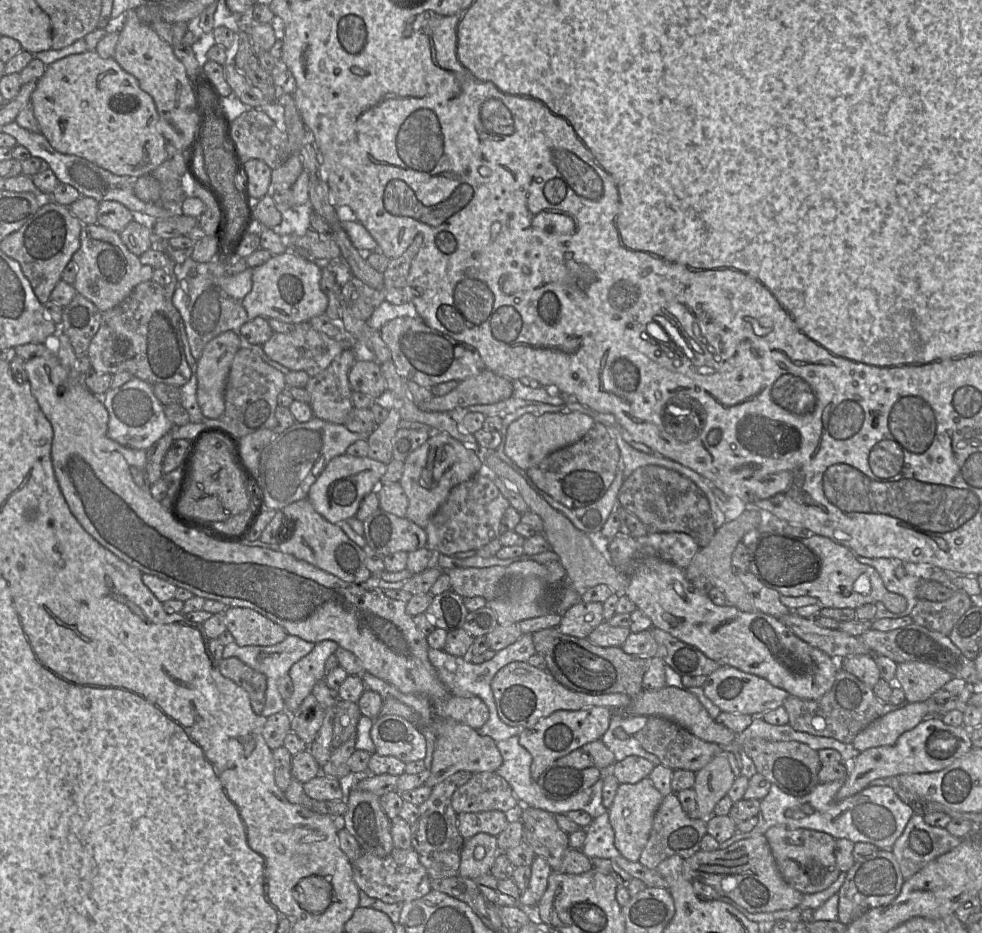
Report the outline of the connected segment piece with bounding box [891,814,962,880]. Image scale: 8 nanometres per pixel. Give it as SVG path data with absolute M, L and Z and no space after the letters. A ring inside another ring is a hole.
M914 814L891 851L901 873L910 878L930 861L951 851L962 842L945 828L928 825L922 815Z

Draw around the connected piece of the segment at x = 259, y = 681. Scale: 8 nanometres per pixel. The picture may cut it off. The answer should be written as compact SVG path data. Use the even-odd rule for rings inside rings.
M236 657L218 661L221 674L242 687L249 695L254 712L261 714L264 708L267 679Z

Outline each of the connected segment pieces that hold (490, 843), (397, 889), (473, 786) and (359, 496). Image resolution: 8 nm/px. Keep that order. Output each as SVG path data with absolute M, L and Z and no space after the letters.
M479 833L465 840L460 849L459 876L476 879L490 873L491 867L501 853L495 836Z
M413 848L393 849L386 857L362 852L352 862L353 880L362 893L384 903L409 903L428 894L431 888L431 878L426 868L420 862L420 855Z
M480 772L472 775L471 779L458 788L451 799L454 811L461 813L478 813L492 810L499 810L511 815L518 815L520 802L513 793L509 783L495 772Z
M343 454L333 458L309 489L307 498L314 509L333 524L355 517L364 497L375 491L387 470L387 464L369 457Z

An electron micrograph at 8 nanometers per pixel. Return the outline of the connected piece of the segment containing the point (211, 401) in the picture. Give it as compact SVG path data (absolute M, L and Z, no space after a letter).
M226 331L210 340L197 360L197 402L201 412L207 418L218 419L225 410L225 386L231 363L240 348L240 335L233 331Z

